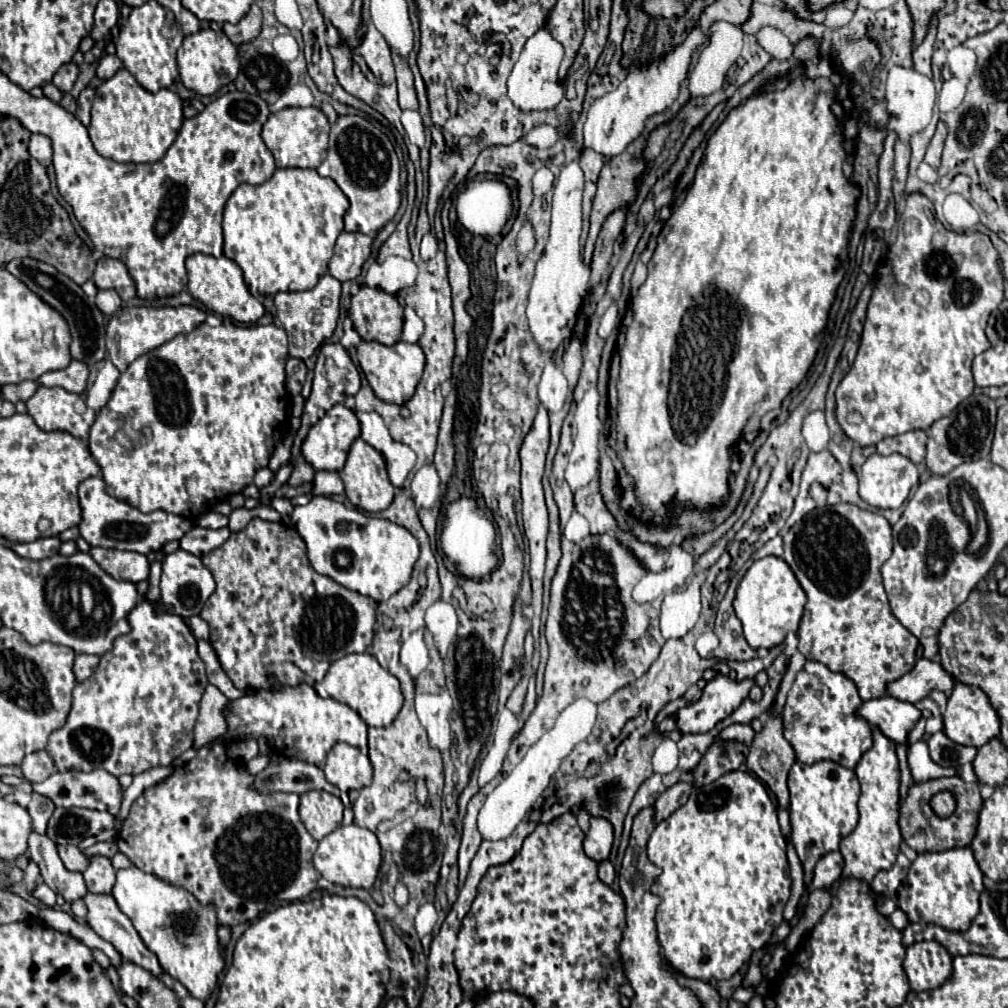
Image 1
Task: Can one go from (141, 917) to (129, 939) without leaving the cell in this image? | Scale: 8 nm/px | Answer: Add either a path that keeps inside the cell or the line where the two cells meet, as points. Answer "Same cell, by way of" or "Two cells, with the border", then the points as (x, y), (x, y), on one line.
Two cells, with the border (112, 894), (120, 911), (132, 921), (132, 925), (136, 928), (144, 945), (157, 955), (157, 960), (164, 973), (170, 976)

